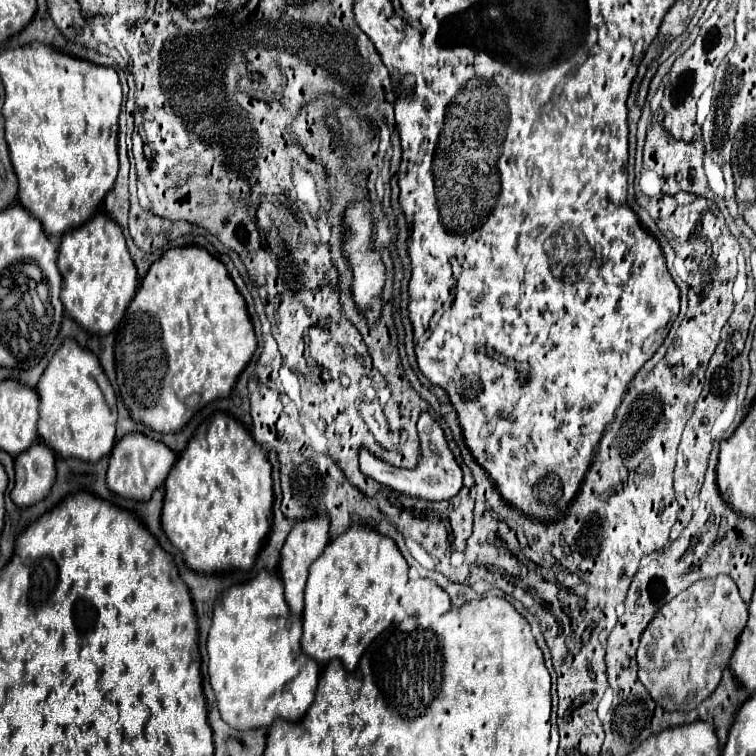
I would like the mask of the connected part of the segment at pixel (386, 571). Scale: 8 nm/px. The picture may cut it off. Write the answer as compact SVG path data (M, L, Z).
M355 527L339 535L309 569L301 635L303 651L319 665L337 657L351 673L367 645L393 623L399 597L409 597L409 581L415 580L407 579L407 561L393 539L367 527Z

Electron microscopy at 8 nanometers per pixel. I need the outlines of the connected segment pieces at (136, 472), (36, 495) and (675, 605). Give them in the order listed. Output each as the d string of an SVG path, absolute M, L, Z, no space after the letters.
M129 433L121 441L115 443L111 457L109 457L109 469L107 469L107 485L113 493L137 499L137 501L149 501L153 491L163 485L167 473L175 465L177 455L163 443L149 439L143 433Z
M37 441L31 449L15 457L15 487L11 501L19 507L31 507L43 501L55 483L55 453Z
M729 575L695 581L689 589L677 593L669 603L665 603L641 633L637 647L639 681L647 687L653 701L669 711L689 711L707 699L719 685L723 669L729 665L735 643L747 625L747 615L749 605L741 599L737 583Z

